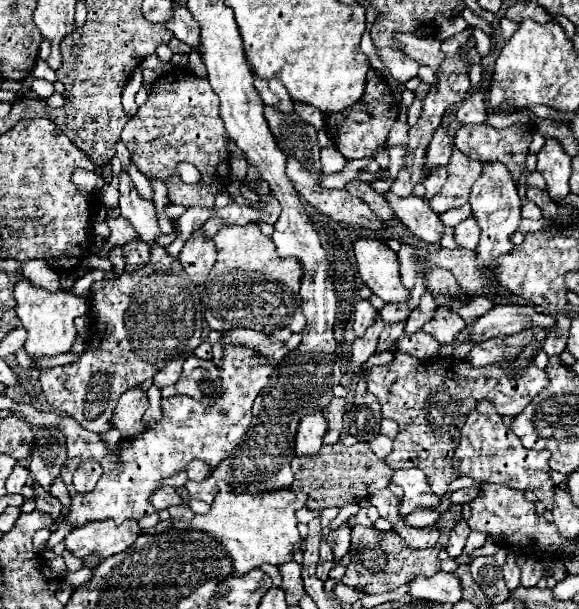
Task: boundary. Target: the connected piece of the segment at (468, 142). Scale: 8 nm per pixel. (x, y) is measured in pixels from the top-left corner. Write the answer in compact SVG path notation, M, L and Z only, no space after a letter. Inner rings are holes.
M478 123L478 125L464 125L456 131L456 149L460 149L466 157L470 159L478 159L478 161L502 161L508 171L512 173L514 181L522 175L524 167L526 167L526 153L528 153L528 147L532 143L532 129L530 125L522 125L522 123L516 123L508 129L494 129L486 123Z

